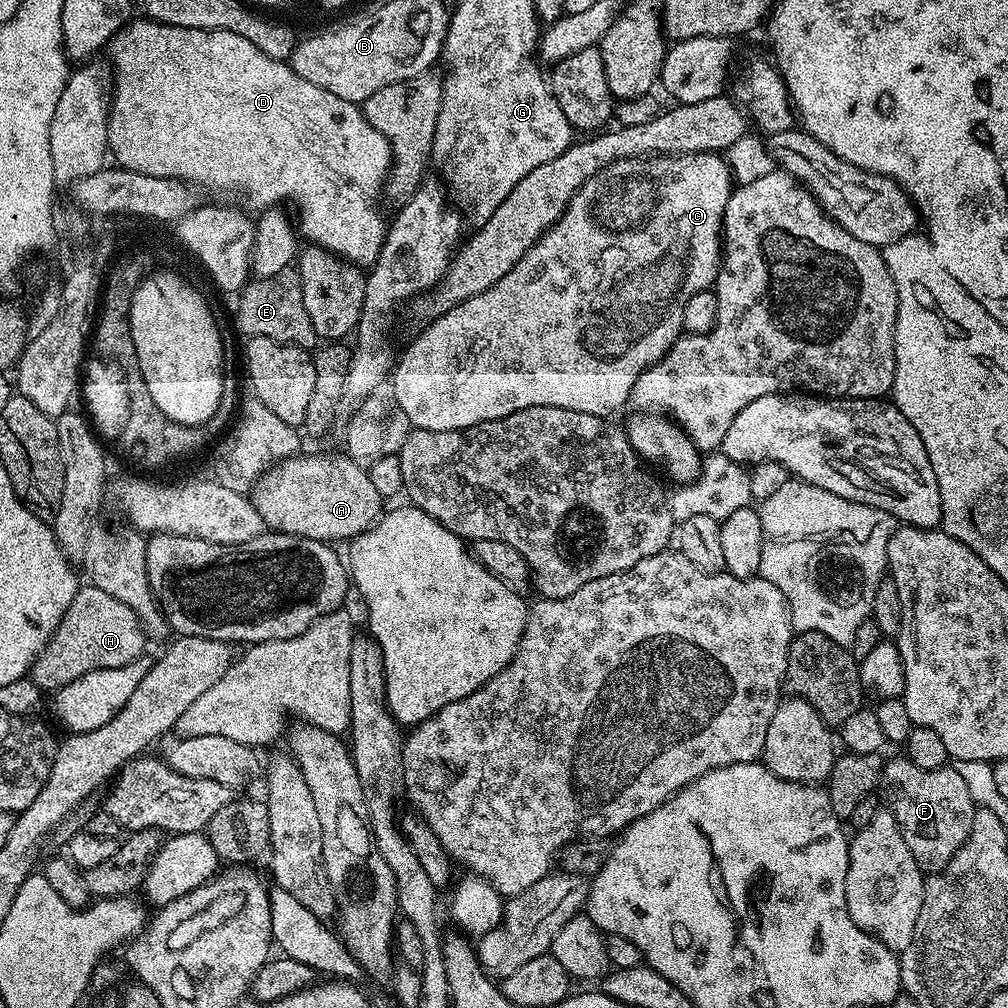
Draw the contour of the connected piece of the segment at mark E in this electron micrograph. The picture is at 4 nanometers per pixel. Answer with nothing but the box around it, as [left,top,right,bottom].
[235,266,318,350]

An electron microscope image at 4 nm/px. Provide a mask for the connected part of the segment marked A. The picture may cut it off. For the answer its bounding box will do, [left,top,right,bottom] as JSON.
[250,454,382,542]

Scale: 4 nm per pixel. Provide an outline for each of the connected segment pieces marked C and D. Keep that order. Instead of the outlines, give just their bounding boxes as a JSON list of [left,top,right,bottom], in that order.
[[390,152,733,430],[107,18,392,266]]

